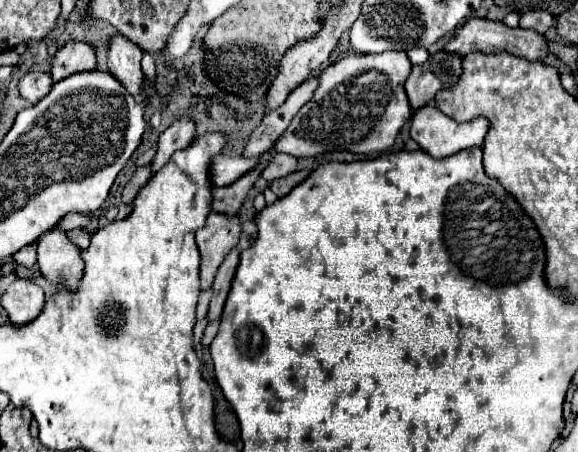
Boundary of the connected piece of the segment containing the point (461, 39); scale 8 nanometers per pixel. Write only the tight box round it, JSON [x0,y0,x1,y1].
[445,18,549,60]

